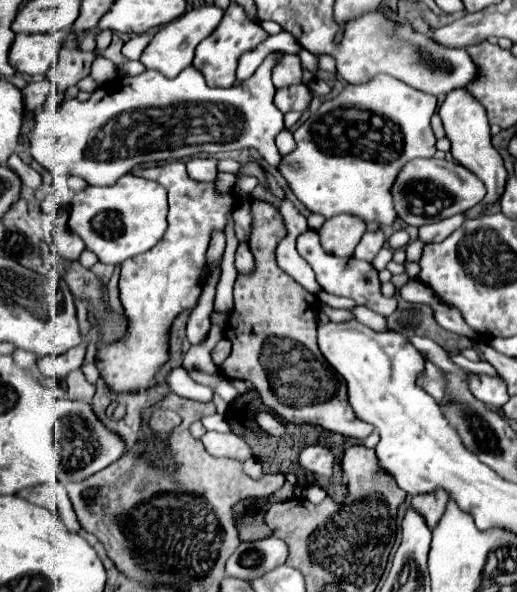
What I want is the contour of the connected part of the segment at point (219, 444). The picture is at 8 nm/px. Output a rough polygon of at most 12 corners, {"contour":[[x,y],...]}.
{"contour":[[207,432],[201,438],[211,456],[239,462],[253,458],[237,434]]}

